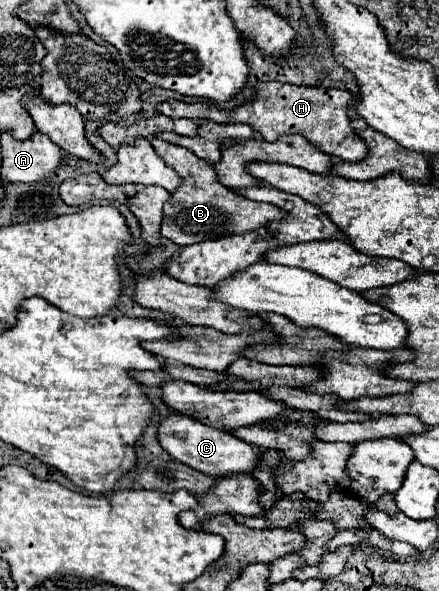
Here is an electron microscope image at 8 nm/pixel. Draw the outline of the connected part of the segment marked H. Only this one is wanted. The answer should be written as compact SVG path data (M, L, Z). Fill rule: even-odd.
M264 82L256 84L256 98L236 106L232 110L222 110L214 104L194 102L186 104L182 100L166 100L158 106L160 114L170 118L196 118L196 120L212 120L212 122L242 122L248 126L254 126L256 132L262 134L264 140L276 140L282 134L300 134L310 144L318 146L324 154L330 154L332 158L340 158L346 162L358 162L360 158L366 158L366 144L360 142L358 134L350 126L348 118L348 104L352 100L352 94L348 90L340 88L312 88L312 86L296 86L296 84L280 84L280 82Z

